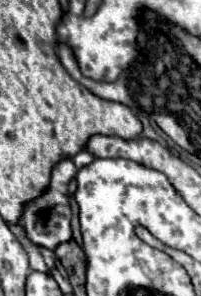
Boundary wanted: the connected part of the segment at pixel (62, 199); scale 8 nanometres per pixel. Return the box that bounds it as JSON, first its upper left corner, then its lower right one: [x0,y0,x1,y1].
[23,160,77,250]

